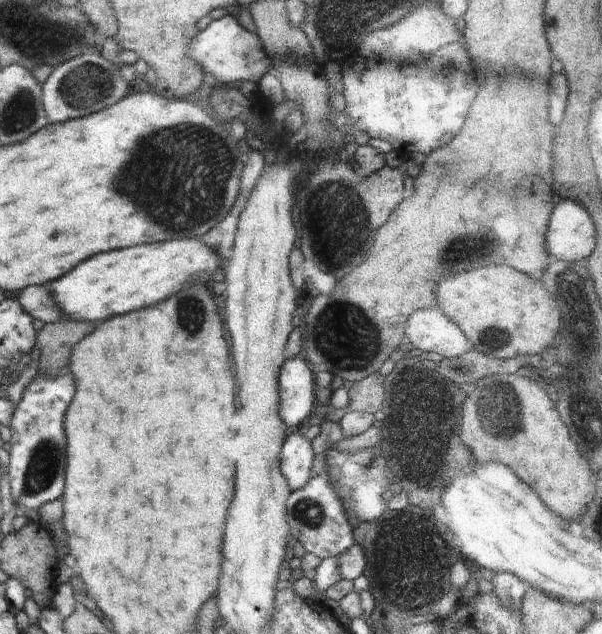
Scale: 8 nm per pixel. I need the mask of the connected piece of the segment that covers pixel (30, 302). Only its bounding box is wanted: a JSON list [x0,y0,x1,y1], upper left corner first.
[18,284,61,323]

